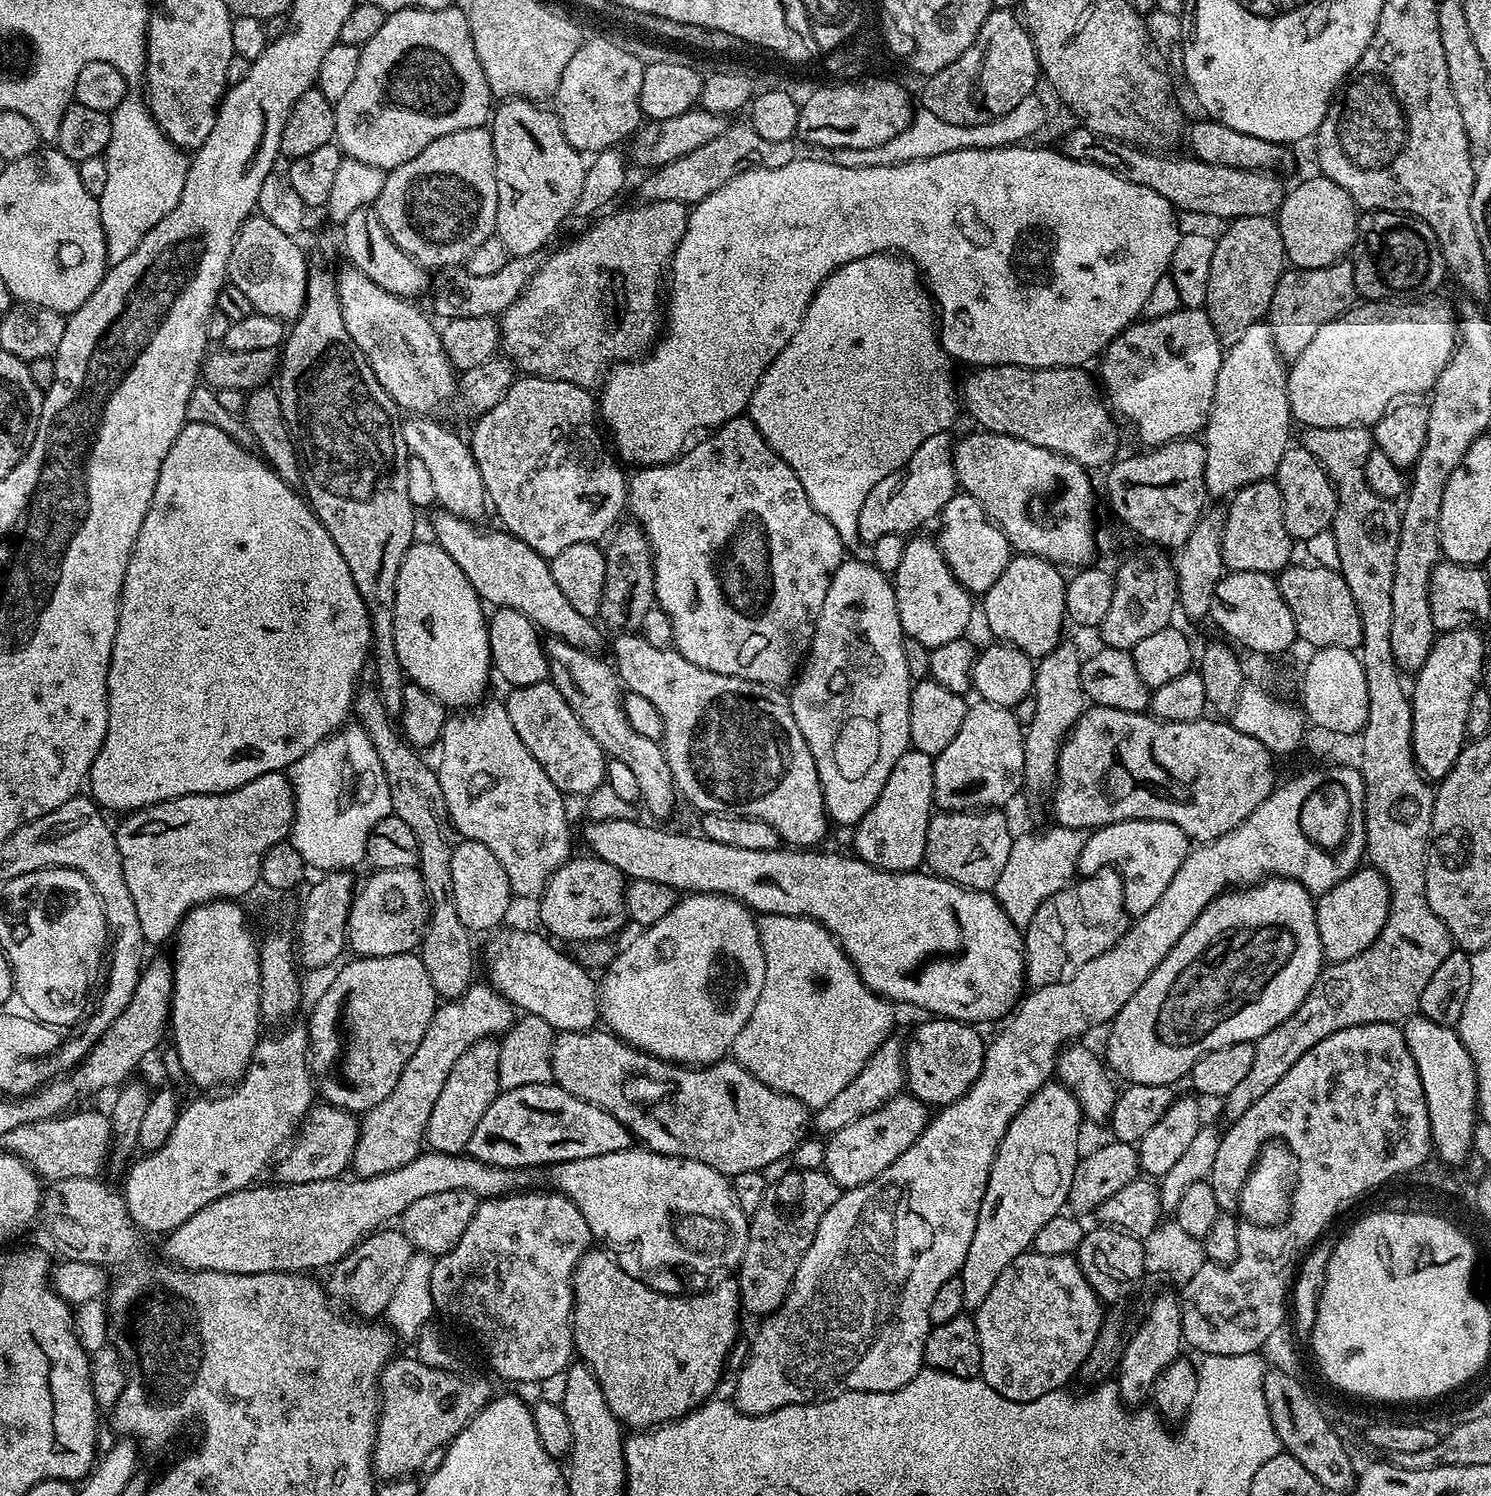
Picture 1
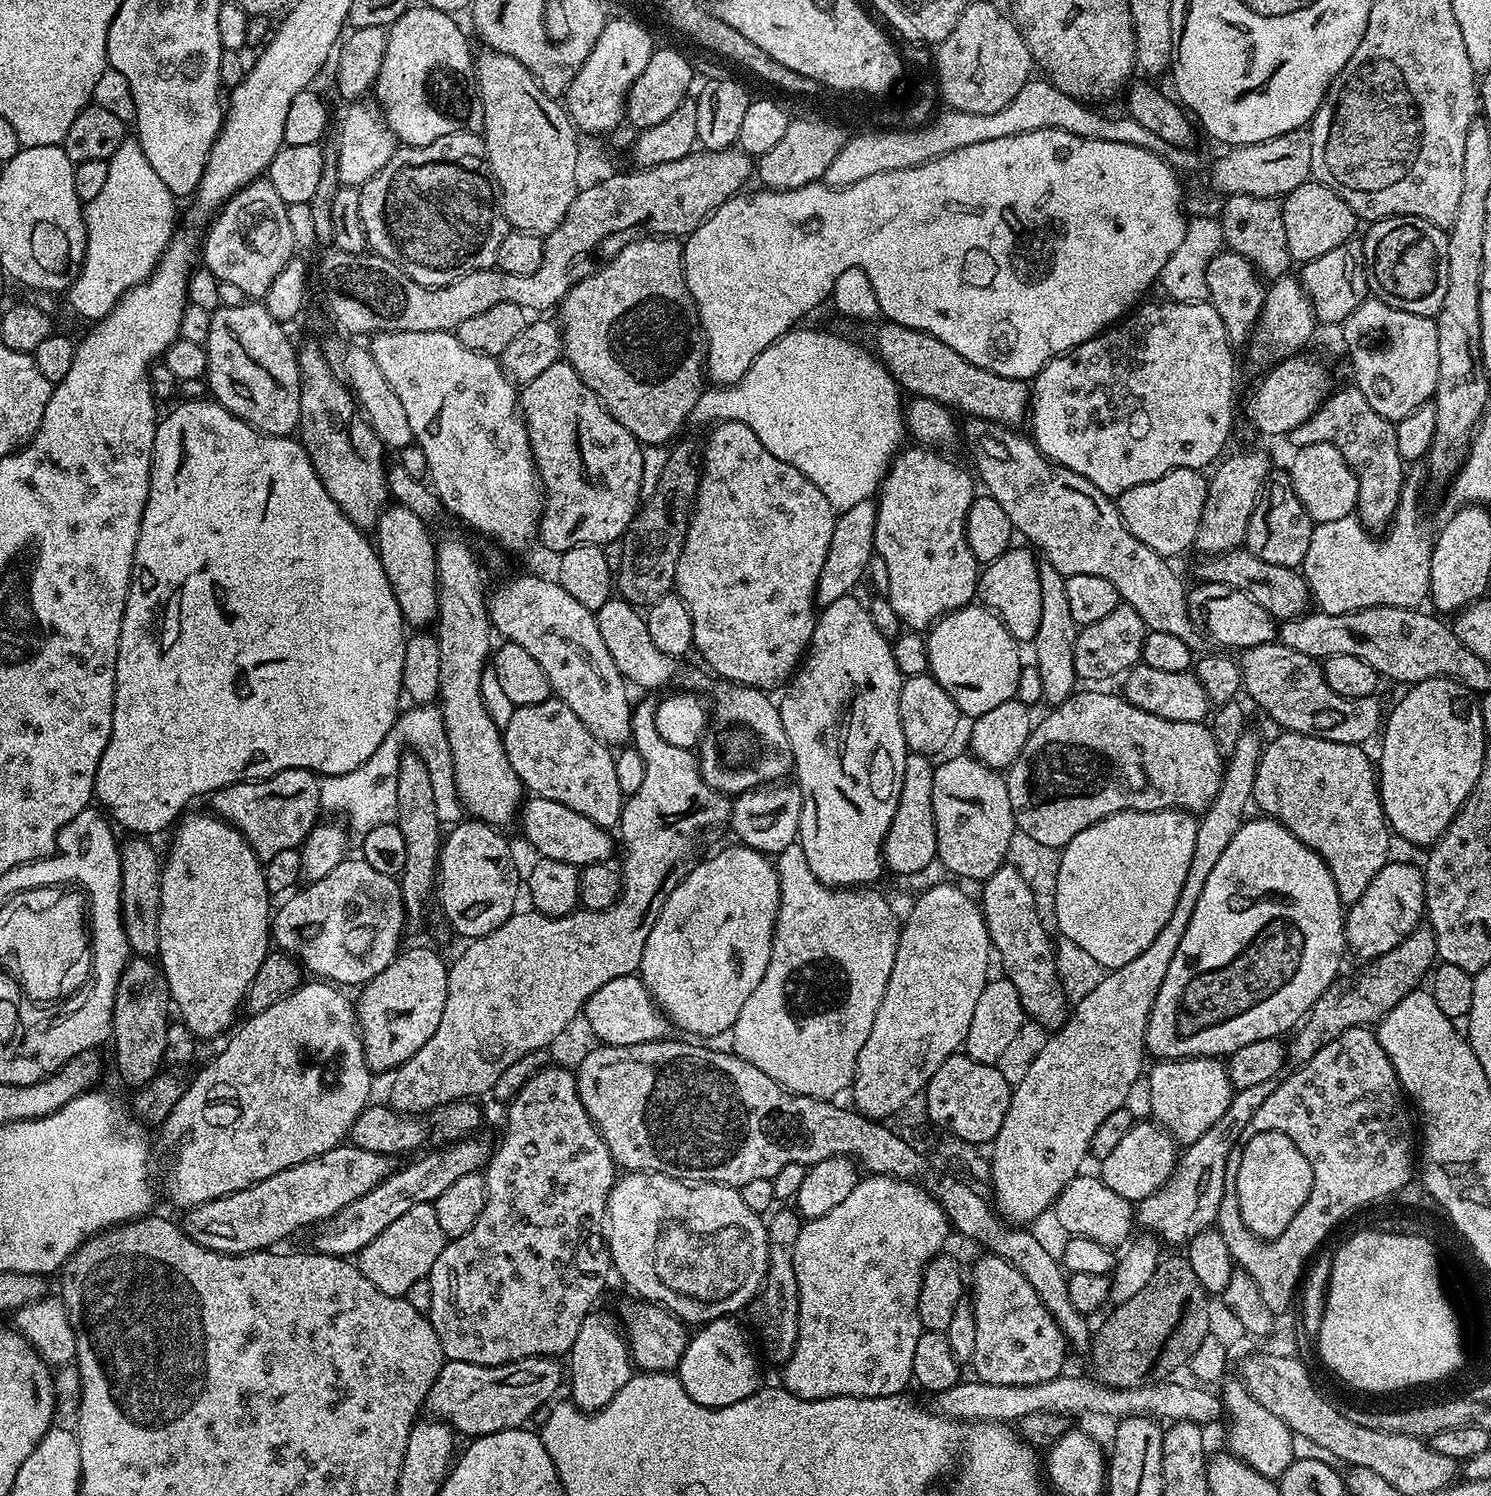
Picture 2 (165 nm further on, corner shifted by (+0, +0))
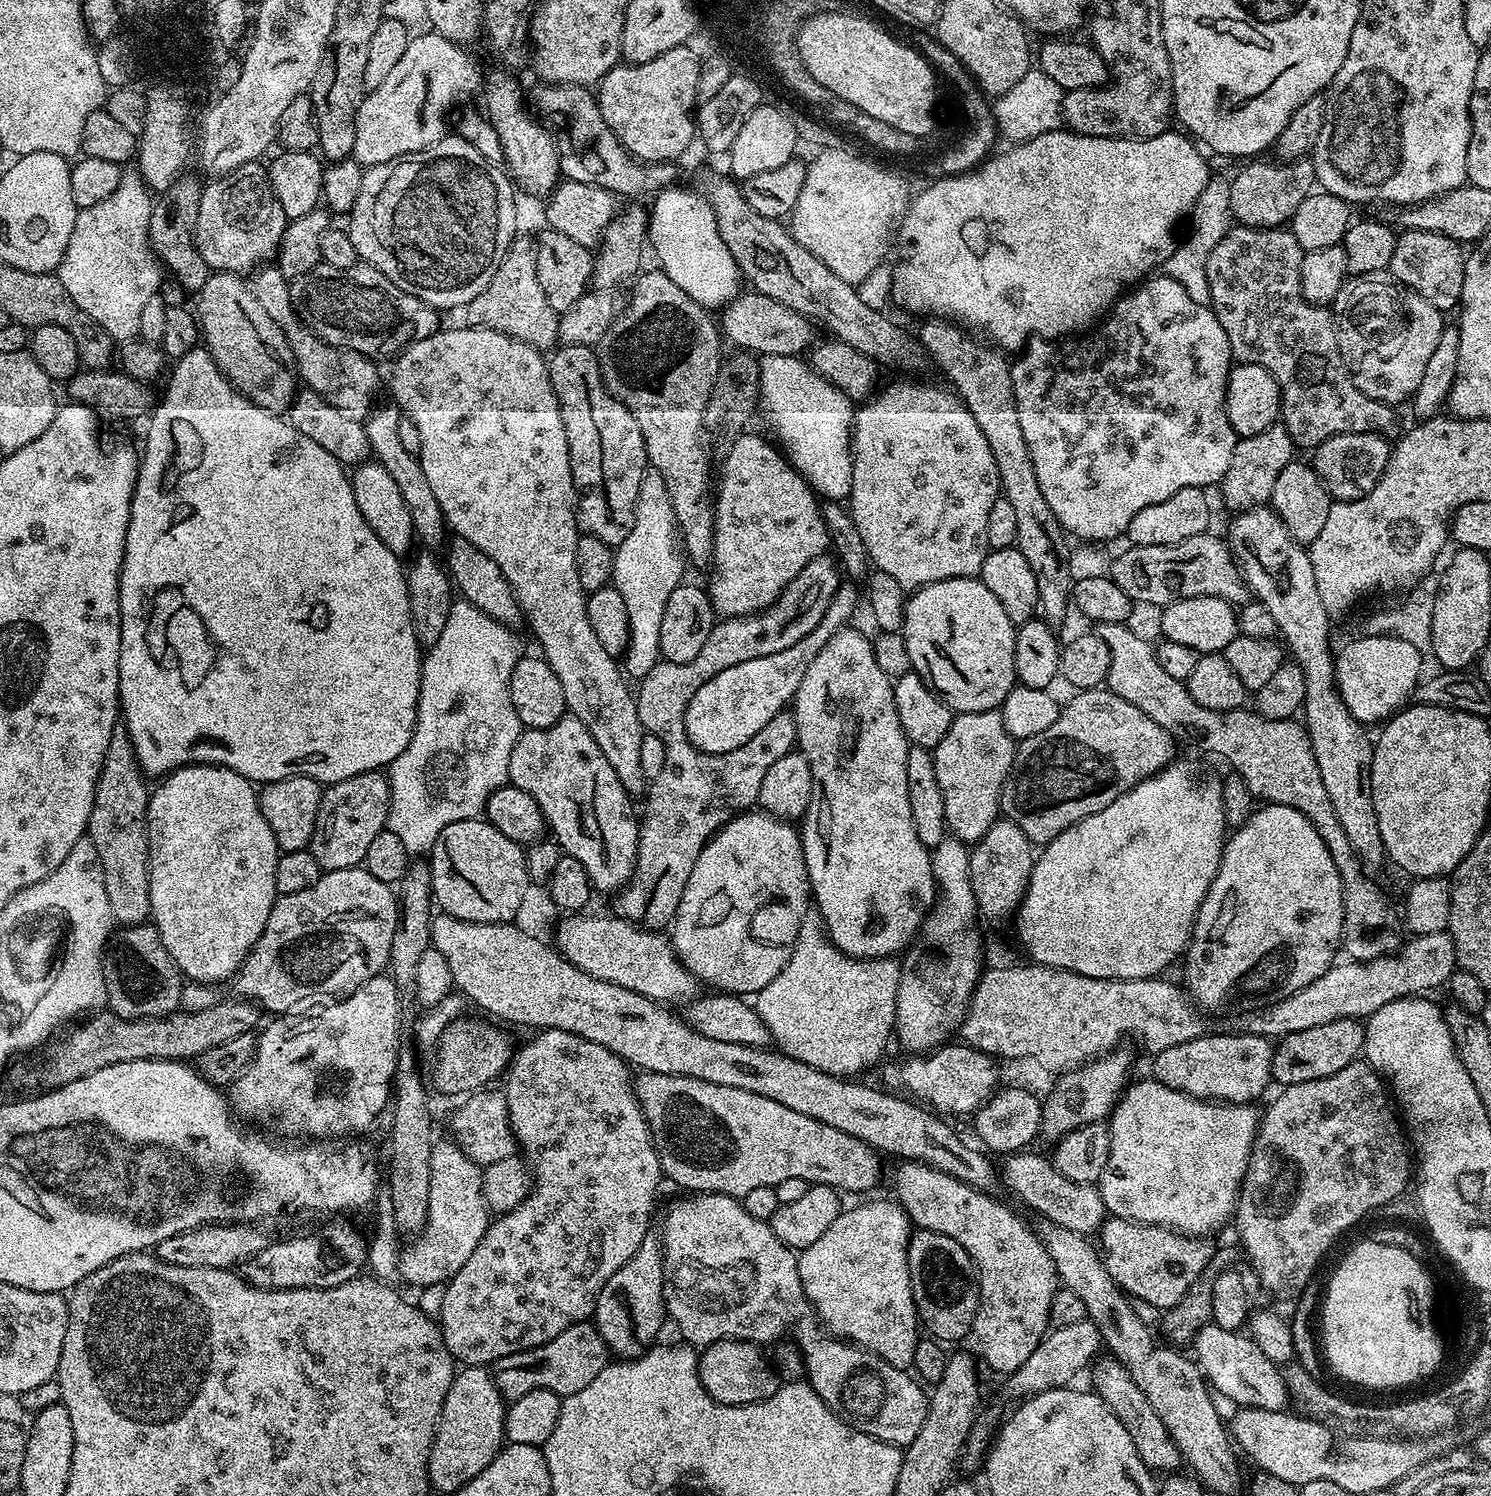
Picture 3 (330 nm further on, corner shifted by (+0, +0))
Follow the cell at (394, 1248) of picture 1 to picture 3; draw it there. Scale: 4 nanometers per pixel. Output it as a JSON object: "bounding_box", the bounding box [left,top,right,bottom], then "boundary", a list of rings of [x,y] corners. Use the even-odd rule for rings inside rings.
{"bounding_box":[399,1139,490,1289],"boundary":[[[437,1139],[430,1154],[428,1216],[424,1228],[411,1242],[405,1243],[400,1249],[399,1279],[408,1284],[416,1284],[417,1289],[431,1284],[447,1284],[452,1276],[466,1264],[466,1258],[474,1252],[474,1246],[482,1240],[490,1223],[490,1211],[484,1200],[481,1188],[481,1165],[475,1164],[456,1143],[455,1139]]]}

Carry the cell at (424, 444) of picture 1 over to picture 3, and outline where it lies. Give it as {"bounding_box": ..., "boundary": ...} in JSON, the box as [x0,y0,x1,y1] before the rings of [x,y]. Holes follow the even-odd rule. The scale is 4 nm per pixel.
{"bounding_box":[246,267,377,421],"boundary":[[[257,267],[247,277],[246,283],[250,294],[258,298],[258,306],[262,306],[266,314],[270,314],[270,318],[284,333],[284,339],[288,341],[288,351],[294,361],[299,379],[326,402],[330,402],[330,406],[342,410],[342,414],[363,421],[374,407],[372,399],[376,396],[377,365],[367,356],[358,354],[354,350],[335,348],[332,344],[324,343],[309,328],[305,328],[303,320],[296,315],[296,307],[292,305],[288,289],[289,281],[279,267]]]}

